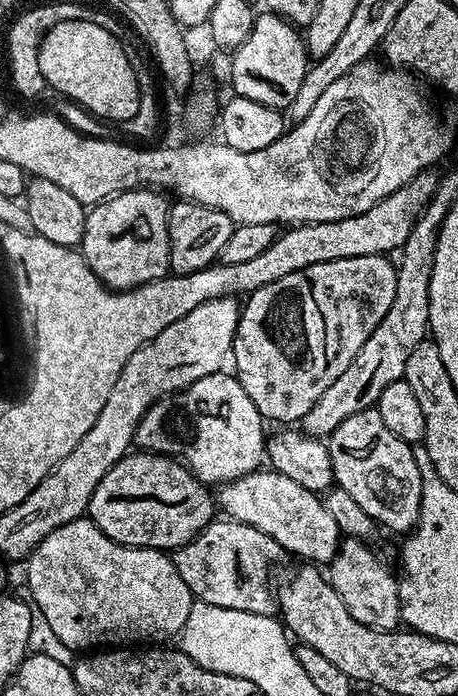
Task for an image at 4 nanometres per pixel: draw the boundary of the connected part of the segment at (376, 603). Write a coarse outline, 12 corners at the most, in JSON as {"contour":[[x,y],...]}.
{"contour":[[363,540],[326,565],[346,610],[374,630],[401,623],[398,576]]}

